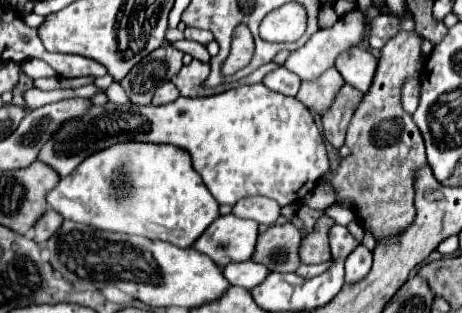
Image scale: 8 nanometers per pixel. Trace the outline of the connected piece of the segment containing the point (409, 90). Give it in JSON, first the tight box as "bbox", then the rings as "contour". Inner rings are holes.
{"bbox":[402,77,420,113],"contour":[[[410,77],[402,85],[402,107],[406,113],[414,113],[418,107],[418,93],[420,93],[420,81],[418,77]]]}

